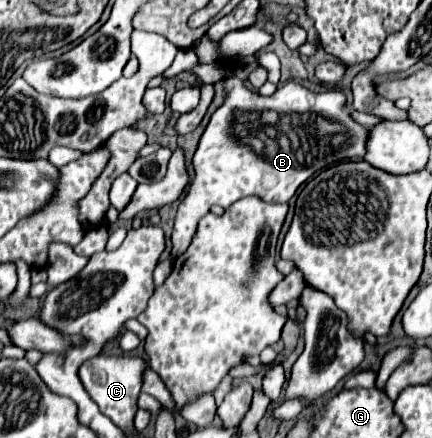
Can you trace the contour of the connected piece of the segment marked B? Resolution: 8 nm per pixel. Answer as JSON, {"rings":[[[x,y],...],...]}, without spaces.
{"rings":[[[226,78],[226,100],[212,114],[206,132],[200,138],[198,150],[194,154],[196,178],[190,184],[186,198],[182,200],[176,224],[172,232],[172,256],[182,256],[190,246],[198,222],[210,212],[210,208],[222,206],[230,208],[236,200],[246,196],[258,196],[264,202],[288,202],[300,184],[310,180],[320,170],[342,162],[360,160],[366,152],[366,128],[356,124],[346,110],[346,96],[342,91],[310,92],[306,86],[296,82],[282,84],[272,96],[262,96],[242,84],[240,78]]]}

